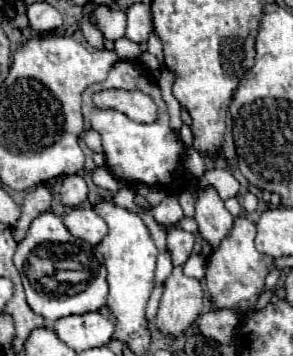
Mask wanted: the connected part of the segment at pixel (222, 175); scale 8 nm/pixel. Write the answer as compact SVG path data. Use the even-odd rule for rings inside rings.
M207 170L205 172L205 184L219 184L219 186L229 186L229 198L237 196L239 192L239 182L233 178L231 172L227 170Z

